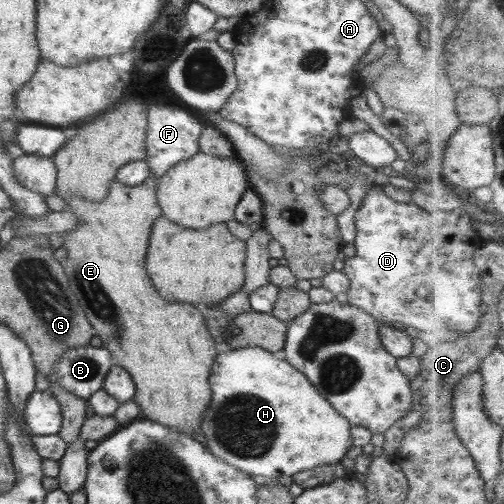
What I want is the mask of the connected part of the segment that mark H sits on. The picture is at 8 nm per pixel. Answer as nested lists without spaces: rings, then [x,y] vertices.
[[[245,346],[245,348],[237,348],[237,350],[229,350],[229,352],[216,354],[209,368],[209,389],[211,389],[211,397],[207,409],[202,413],[201,432],[203,432],[203,442],[205,449],[212,456],[219,458],[225,464],[233,466],[236,470],[246,473],[249,476],[263,476],[268,479],[277,480],[280,476],[293,477],[293,474],[316,468],[320,465],[331,465],[341,462],[346,456],[345,453],[352,447],[350,440],[350,425],[342,418],[315,390],[315,387],[309,383],[307,377],[301,374],[301,371],[295,370],[280,354],[270,353],[269,351],[259,348],[259,346]]]

